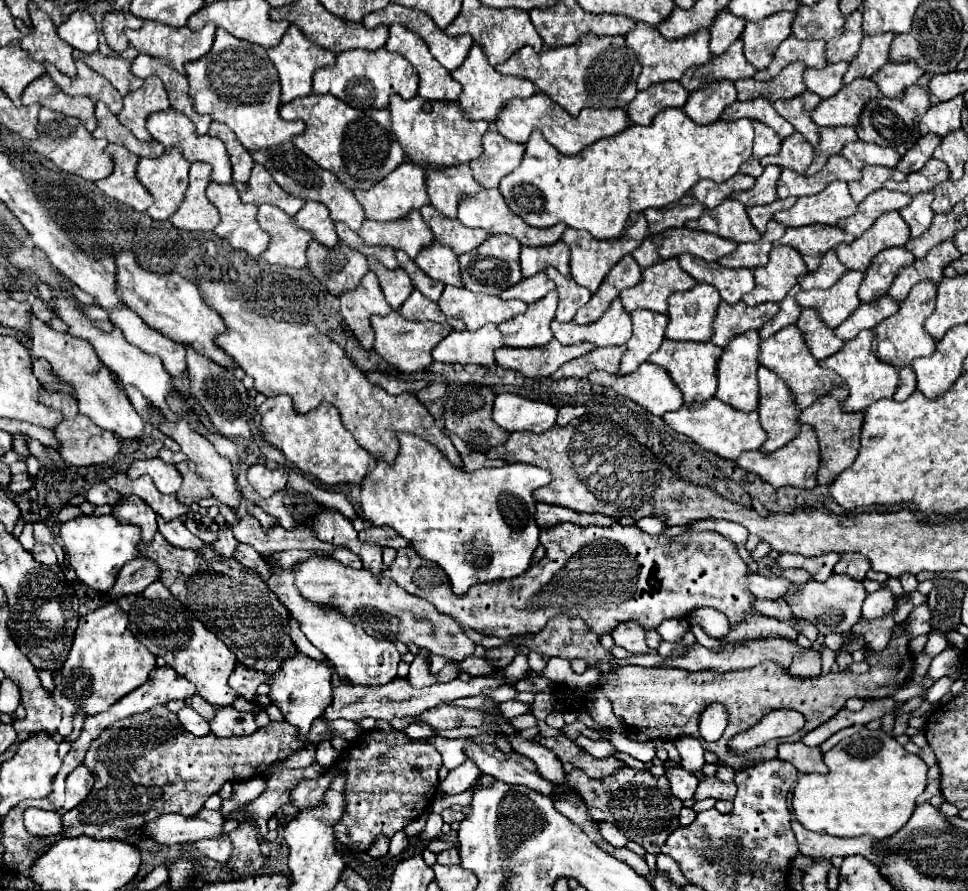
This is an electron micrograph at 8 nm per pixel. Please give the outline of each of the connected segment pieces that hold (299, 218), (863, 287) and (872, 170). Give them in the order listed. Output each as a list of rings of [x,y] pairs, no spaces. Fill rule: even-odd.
[[[306,202],[302,206],[302,210],[294,216],[296,224],[300,224],[300,228],[310,230],[314,234],[314,240],[318,240],[320,244],[332,248],[338,244],[338,236],[334,232],[334,222],[328,214],[328,208],[320,202]]]
[[[888,248],[882,250],[874,256],[872,264],[868,266],[868,270],[864,272],[864,280],[860,284],[858,290],[858,298],[862,302],[872,302],[880,296],[884,296],[892,284],[892,280],[896,278],[898,270],[902,266],[912,264],[916,258],[912,256],[912,252],[908,252],[906,248]]]
[[[866,166],[862,170],[862,180],[850,182],[850,192],[856,202],[862,202],[868,194],[882,188],[886,180],[904,180],[906,174],[898,168],[886,168],[886,166]]]

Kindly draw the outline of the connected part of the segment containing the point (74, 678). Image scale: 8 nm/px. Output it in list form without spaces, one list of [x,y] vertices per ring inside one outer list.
[[[116,602],[88,612],[80,618],[74,642],[64,666],[54,674],[56,688],[50,692],[52,700],[60,706],[64,716],[74,716],[76,712],[98,714],[108,710],[114,702],[140,688],[148,674],[156,668],[156,656],[152,656],[130,632],[128,616]]]

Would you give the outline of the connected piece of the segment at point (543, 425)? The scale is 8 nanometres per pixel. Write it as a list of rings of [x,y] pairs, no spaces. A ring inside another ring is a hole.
[[[502,392],[496,396],[492,418],[506,432],[528,430],[540,434],[556,424],[556,414],[558,410],[552,404],[528,400],[512,392]]]

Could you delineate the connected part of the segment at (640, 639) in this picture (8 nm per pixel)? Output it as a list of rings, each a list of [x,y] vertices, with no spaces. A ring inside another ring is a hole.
[[[630,620],[630,622],[622,622],[622,624],[618,624],[614,630],[612,630],[612,638],[614,638],[614,642],[618,644],[618,646],[622,646],[624,650],[628,650],[630,654],[650,654],[652,650],[648,648],[648,644],[646,644],[646,638],[644,638],[644,634],[646,634],[646,630],[638,624],[638,622],[634,622],[634,620]]]

